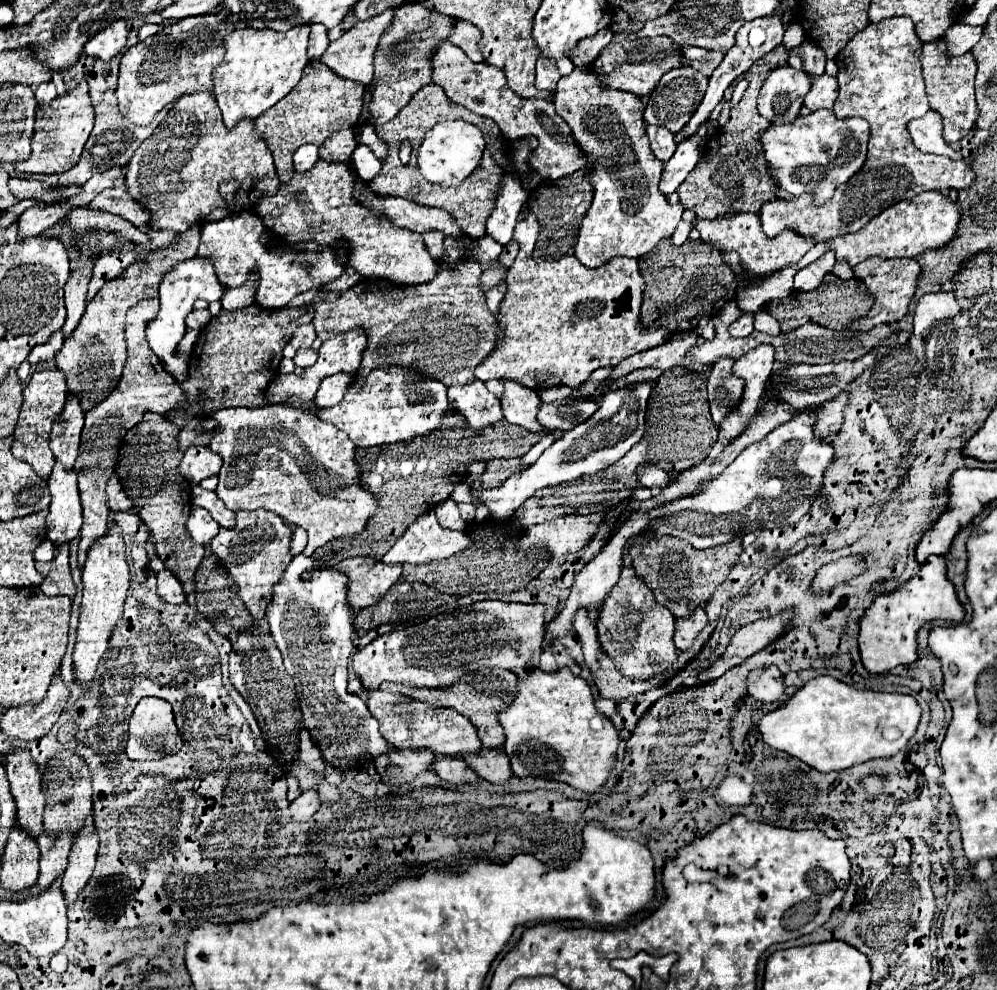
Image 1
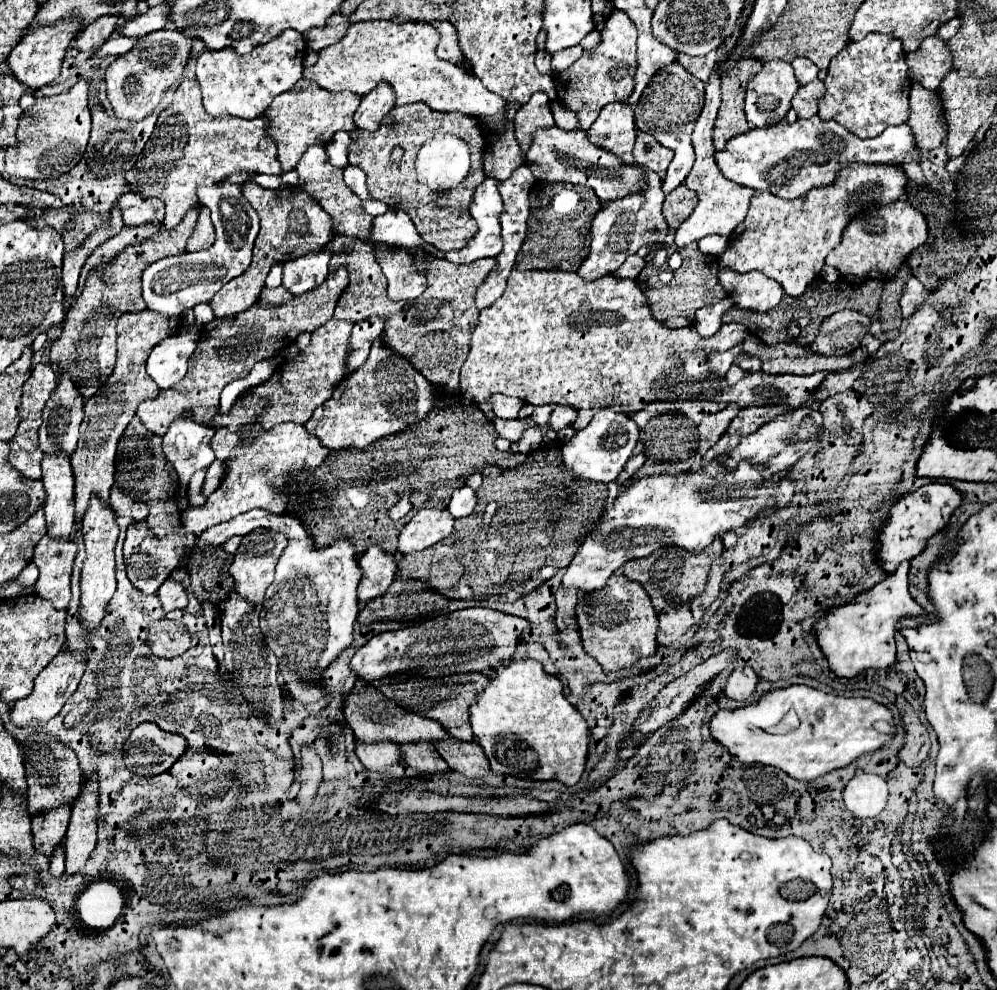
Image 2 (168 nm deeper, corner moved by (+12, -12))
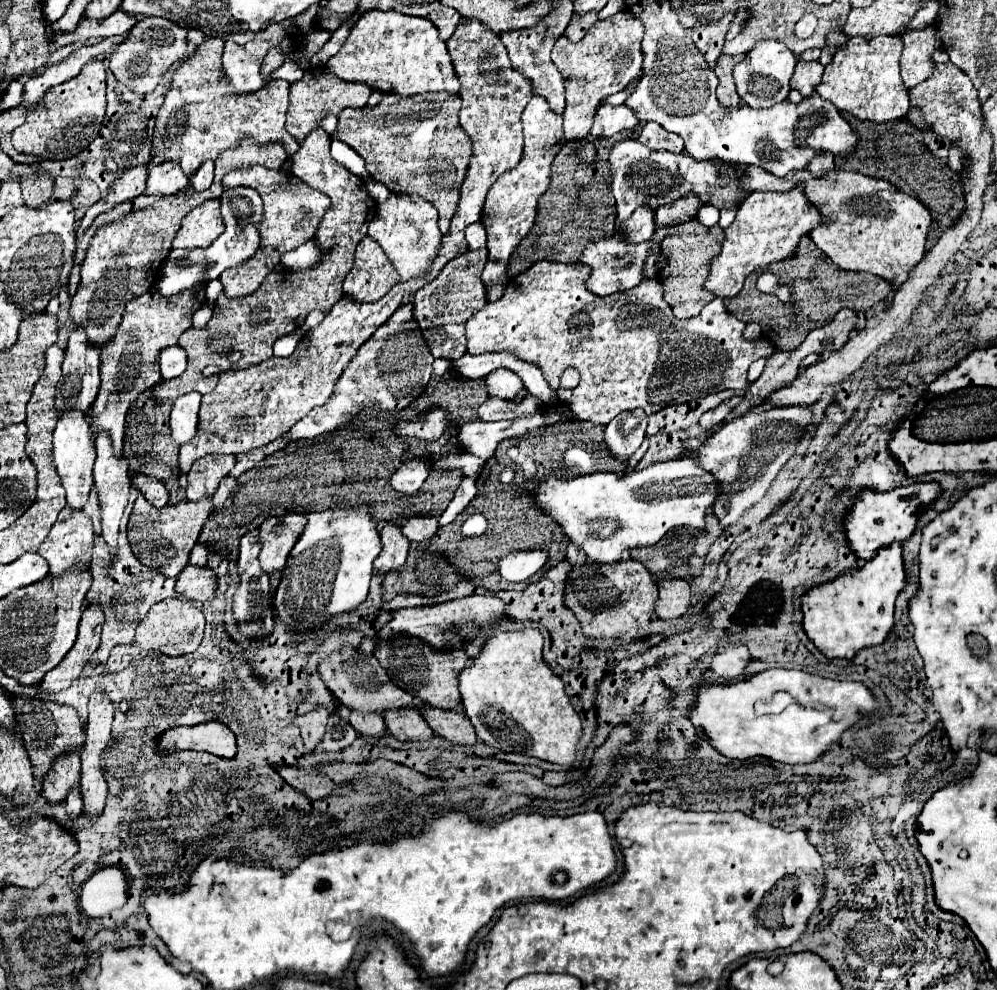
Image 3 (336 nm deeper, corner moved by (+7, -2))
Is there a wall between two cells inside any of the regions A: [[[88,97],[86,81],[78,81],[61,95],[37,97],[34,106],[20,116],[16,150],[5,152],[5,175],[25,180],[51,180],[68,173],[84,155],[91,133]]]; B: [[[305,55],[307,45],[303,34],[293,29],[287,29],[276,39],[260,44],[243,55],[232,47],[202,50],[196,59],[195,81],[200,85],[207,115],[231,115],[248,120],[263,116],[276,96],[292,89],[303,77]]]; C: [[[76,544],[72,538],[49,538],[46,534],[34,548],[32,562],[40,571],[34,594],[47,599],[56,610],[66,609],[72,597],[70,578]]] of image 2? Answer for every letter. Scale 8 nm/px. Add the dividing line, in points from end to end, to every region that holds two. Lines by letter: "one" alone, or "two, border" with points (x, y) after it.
A: one
B: one
C: one

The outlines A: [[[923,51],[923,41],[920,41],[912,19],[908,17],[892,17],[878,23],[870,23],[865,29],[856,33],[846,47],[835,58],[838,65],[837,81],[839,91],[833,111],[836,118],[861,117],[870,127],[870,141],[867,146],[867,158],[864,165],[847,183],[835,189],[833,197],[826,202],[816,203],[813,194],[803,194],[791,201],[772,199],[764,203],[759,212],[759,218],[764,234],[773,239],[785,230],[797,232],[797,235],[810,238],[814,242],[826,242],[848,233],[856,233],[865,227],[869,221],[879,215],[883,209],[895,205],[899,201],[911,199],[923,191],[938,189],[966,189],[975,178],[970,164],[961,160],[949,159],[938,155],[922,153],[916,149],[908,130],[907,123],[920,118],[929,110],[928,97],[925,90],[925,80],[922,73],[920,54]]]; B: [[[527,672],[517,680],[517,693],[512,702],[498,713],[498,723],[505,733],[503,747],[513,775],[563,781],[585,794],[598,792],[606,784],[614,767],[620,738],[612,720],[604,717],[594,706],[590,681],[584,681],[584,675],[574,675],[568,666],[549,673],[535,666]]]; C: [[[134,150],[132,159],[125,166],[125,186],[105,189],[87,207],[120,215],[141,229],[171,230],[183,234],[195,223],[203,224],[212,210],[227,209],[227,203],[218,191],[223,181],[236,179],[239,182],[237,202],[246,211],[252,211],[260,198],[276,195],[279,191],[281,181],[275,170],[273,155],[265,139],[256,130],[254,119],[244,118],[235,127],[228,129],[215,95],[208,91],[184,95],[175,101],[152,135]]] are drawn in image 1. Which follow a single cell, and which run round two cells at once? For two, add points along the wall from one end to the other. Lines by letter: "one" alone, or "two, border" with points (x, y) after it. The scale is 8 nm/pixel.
A: one
B: one
C: two, border (125, 185), (128, 193), (148, 211), (148, 228)

